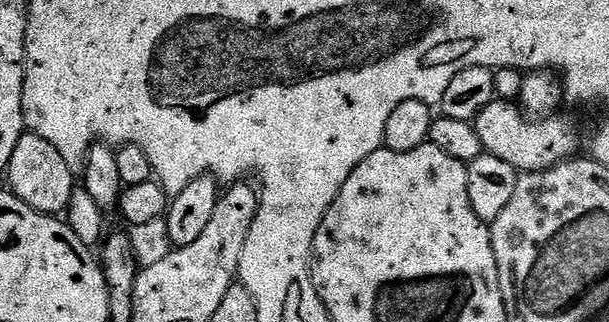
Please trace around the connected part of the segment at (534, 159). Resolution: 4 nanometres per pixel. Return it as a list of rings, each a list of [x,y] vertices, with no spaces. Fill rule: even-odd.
[[[497,99],[476,116],[474,128],[483,152],[498,159],[506,159],[506,163],[518,171],[549,169],[551,165],[569,160],[575,154],[572,152],[580,145],[580,133],[575,123],[568,117],[560,116],[533,119],[525,114],[519,104]]]

